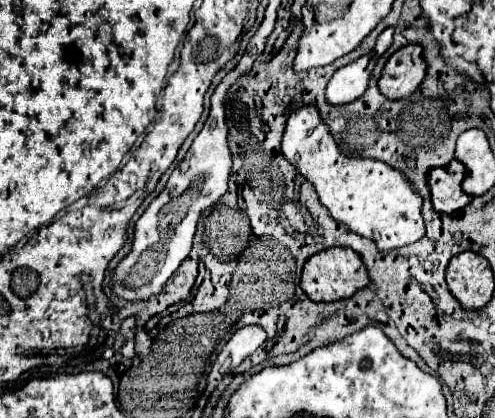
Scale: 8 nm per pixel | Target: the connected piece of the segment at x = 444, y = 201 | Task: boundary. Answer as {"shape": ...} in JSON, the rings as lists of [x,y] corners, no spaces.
{"shape":[[[456,159],[448,167],[436,167],[428,173],[428,187],[432,207],[438,213],[454,213],[470,203],[470,195],[466,195],[460,187],[464,179],[464,165]]]}

